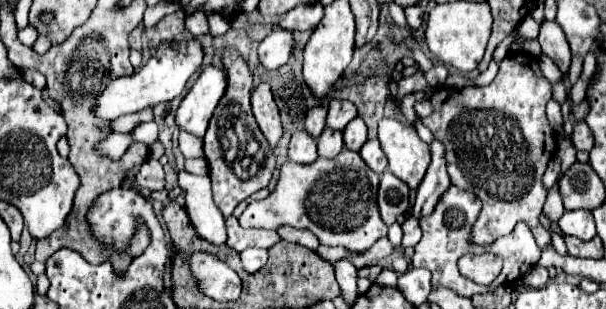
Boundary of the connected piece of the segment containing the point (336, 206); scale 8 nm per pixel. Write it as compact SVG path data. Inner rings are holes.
M343 149L337 159L317 159L309 165L283 163L275 191L265 201L255 201L239 217L243 229L277 229L291 225L309 229L321 245L341 245L351 253L365 253L379 237L387 235L377 207L379 175L375 175L359 153Z

